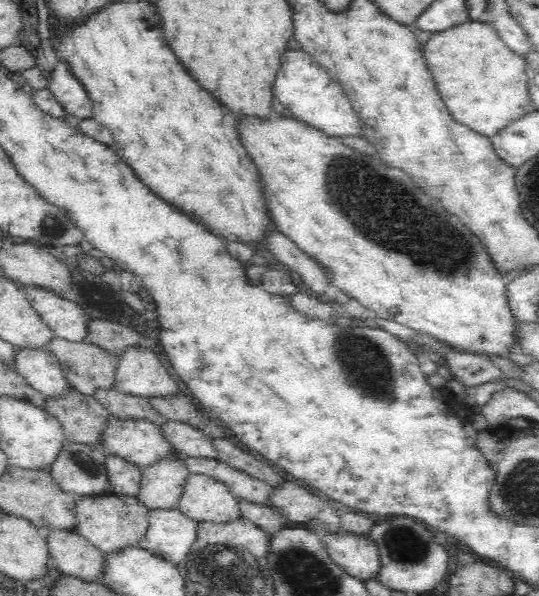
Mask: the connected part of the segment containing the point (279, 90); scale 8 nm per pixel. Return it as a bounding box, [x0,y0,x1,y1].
[274,49,361,137]

